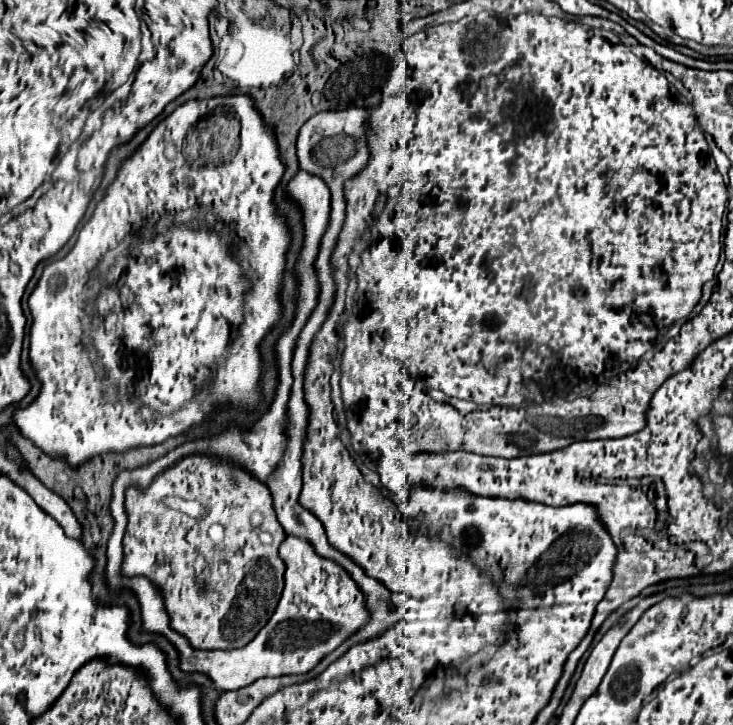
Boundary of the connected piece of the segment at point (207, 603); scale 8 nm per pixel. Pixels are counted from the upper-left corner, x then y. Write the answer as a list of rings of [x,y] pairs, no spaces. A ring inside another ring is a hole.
[[[189,454],[169,466],[163,474],[159,474],[145,490],[133,486],[127,488],[125,512],[129,514],[123,536],[121,576],[145,576],[161,590],[165,600],[165,612],[169,616],[169,626],[185,636],[191,648],[231,650],[249,644],[275,612],[285,584],[285,562],[277,554],[281,542],[285,540],[285,532],[275,520],[267,486],[239,464],[209,454]],[[169,496],[201,504],[203,518],[199,520],[199,516],[193,518],[189,514],[169,508],[163,500]],[[253,512],[263,514],[263,524],[259,528],[251,528],[249,518]],[[211,524],[221,524],[225,528],[225,538],[221,544],[211,542],[207,534]]]

